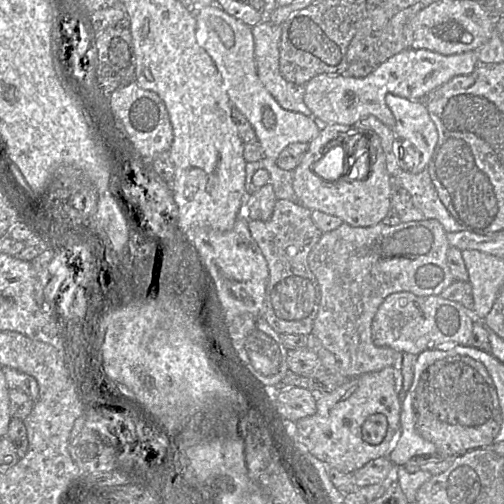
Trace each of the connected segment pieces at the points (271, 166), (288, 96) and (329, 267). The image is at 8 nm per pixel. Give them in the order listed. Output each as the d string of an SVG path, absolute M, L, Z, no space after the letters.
M266 158L257 162L246 162L245 167L245 190L246 196L252 194L252 177L259 169L265 169L270 176L270 183L273 186L274 194L277 200L288 200L293 203L299 203L293 190L293 171L287 171L279 168L276 159Z
M266 19L252 27L258 77L283 109L312 117L312 112L304 103L304 86L286 81L280 73L281 33L282 25Z
M434 219L400 223L397 226L380 222L371 227L351 227L342 223L337 229L322 233L308 256L309 269L320 287L320 308L312 334L338 360L338 376L341 379L351 379L393 366L398 352L373 343L373 318L380 305L391 294L411 292L416 296L438 296L448 288L455 281L447 264L449 249L446 231Z

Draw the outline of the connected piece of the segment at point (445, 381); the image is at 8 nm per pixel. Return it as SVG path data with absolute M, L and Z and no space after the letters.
M463 355L447 356L428 367L415 392L414 423L420 436L435 446L438 456L456 457L474 449L490 448L500 431L502 412L495 385L486 367Z

